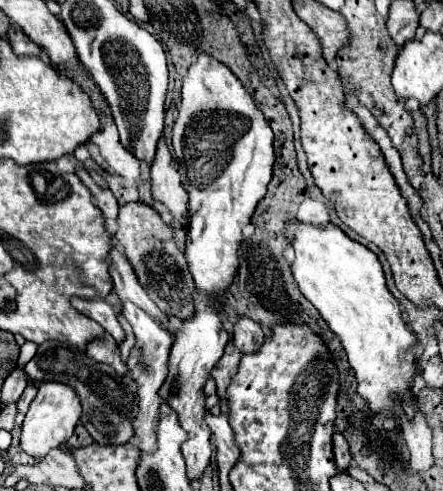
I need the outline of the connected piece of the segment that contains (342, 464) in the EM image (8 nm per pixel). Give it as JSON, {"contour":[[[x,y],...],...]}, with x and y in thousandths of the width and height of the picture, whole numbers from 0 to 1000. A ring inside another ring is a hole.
{"contour":[[[767,878],[754,882],[754,931],[758,931],[763,955],[781,959],[790,939],[795,939],[795,927],[790,927],[790,914],[786,914],[786,898],[777,894],[777,886]]]}

